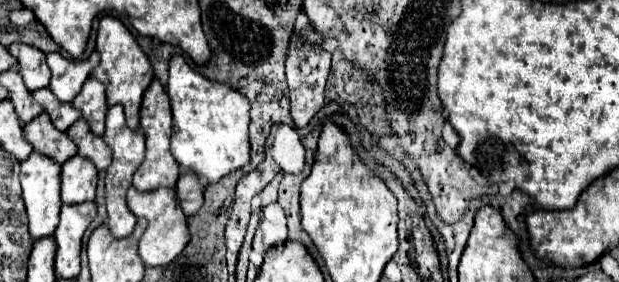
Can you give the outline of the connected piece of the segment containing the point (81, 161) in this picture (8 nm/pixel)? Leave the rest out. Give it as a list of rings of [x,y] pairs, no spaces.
[[[75,154],[63,164],[61,200],[63,204],[79,204],[95,198],[97,168],[91,160]]]

